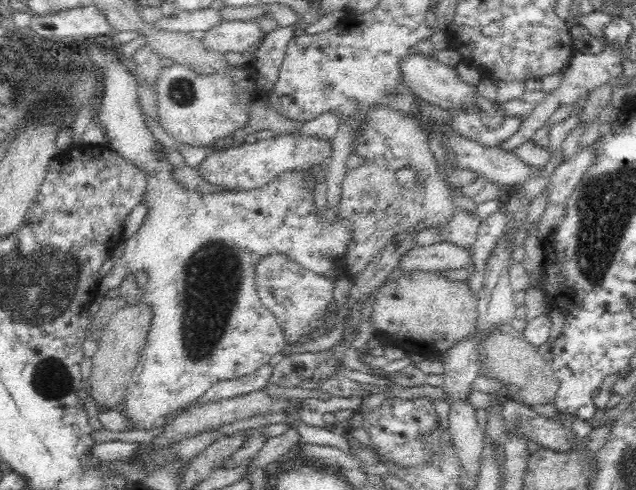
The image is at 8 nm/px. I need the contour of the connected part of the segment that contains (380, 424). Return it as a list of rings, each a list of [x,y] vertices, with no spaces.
[[[387,398],[383,403],[365,416],[363,426],[369,431],[373,444],[371,447],[385,462],[408,466],[423,463],[430,458],[431,452],[421,440],[424,433],[429,433],[438,426],[439,418],[432,401],[420,399]]]

